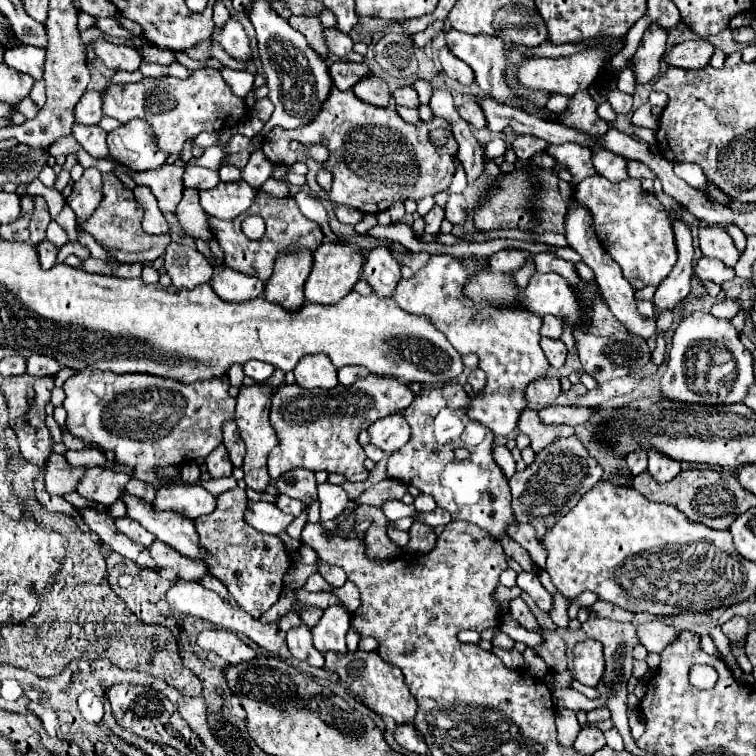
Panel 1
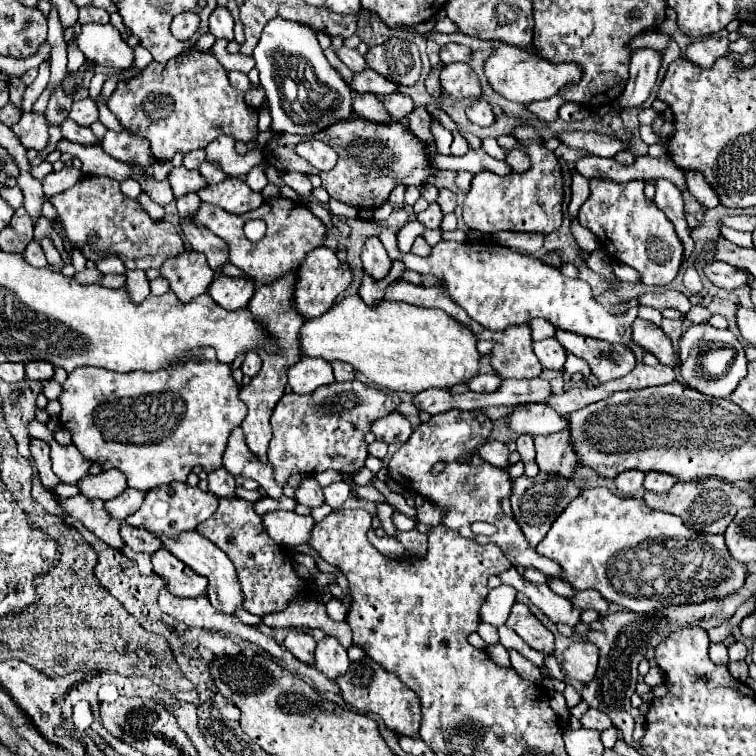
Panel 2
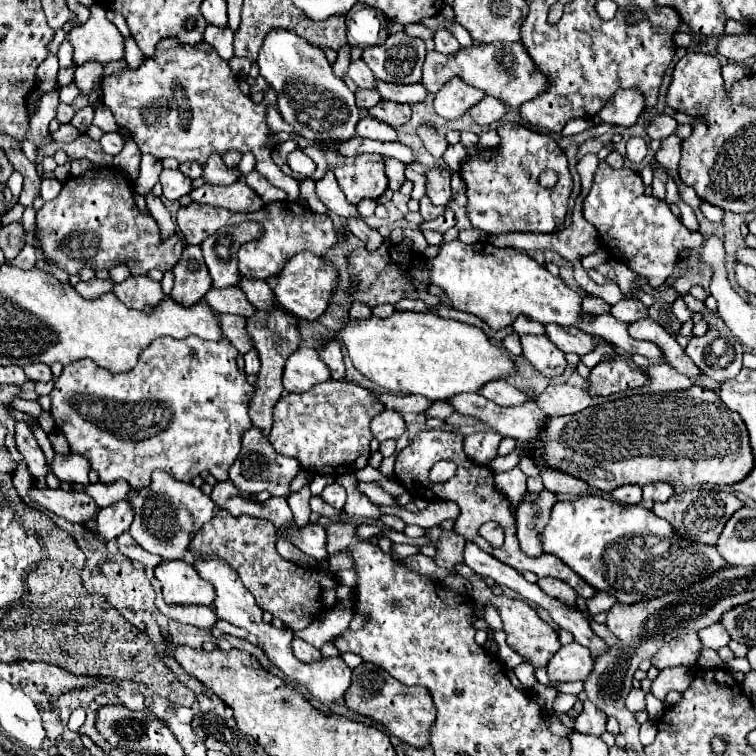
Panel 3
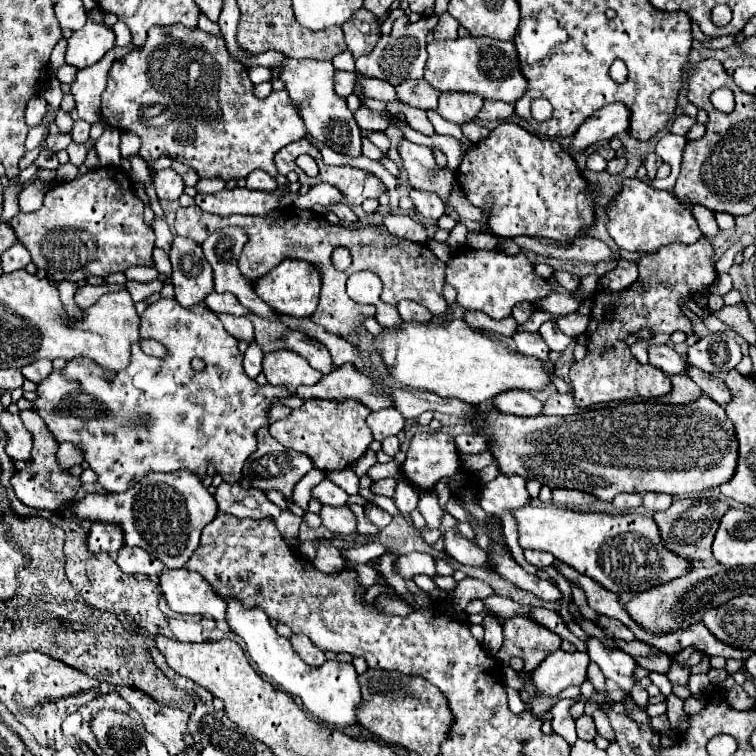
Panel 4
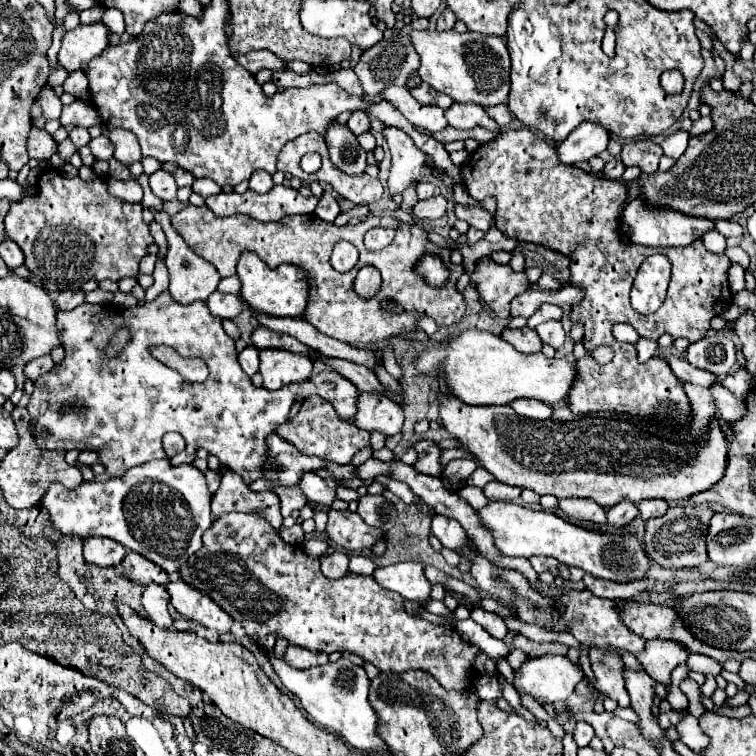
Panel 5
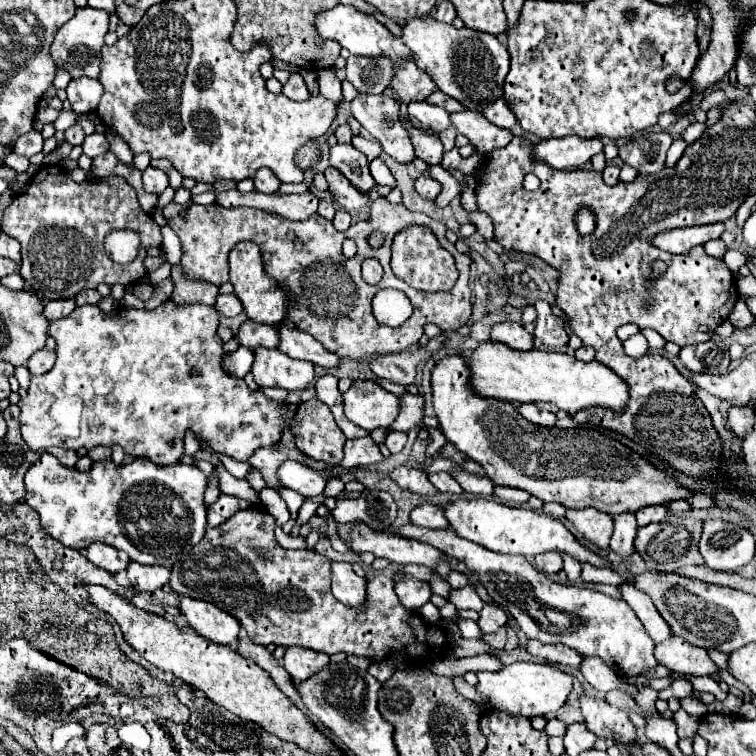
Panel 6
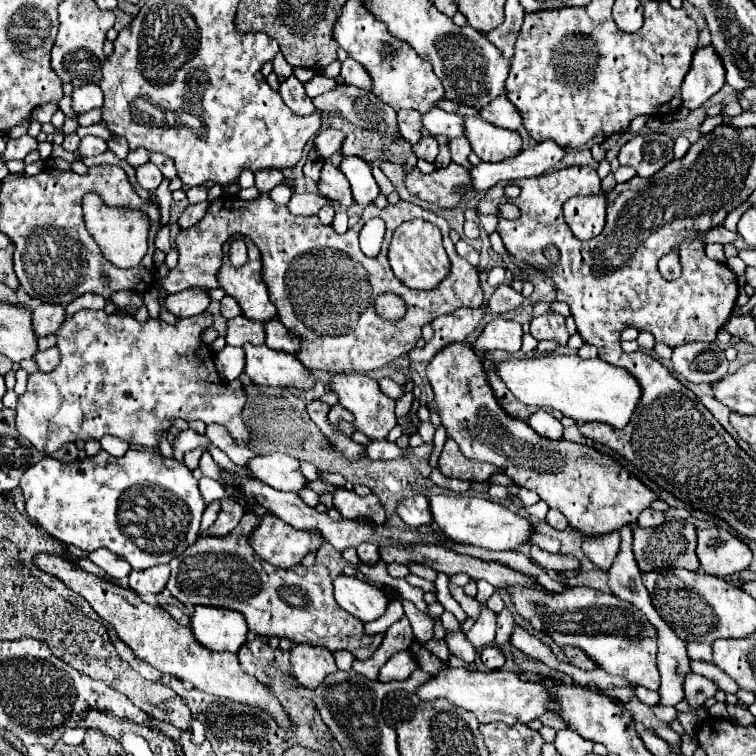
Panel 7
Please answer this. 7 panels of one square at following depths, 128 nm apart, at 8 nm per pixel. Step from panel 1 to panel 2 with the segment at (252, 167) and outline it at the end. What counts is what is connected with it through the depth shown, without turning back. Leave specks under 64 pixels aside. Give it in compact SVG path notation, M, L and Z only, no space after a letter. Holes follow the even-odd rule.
M256 166L256 168L252 168L252 170L248 172L246 184L248 184L254 192L262 192L262 190L264 190L264 186L268 184L268 180L266 180L266 176L264 176L262 166Z

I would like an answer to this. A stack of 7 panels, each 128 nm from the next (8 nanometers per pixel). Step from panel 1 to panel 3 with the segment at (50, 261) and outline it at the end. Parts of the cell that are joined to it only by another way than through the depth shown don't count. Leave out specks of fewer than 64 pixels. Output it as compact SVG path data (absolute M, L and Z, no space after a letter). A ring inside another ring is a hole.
M26 244L26 246L20 250L20 254L18 254L14 260L10 260L8 264L16 266L16 268L24 268L24 270L34 268L34 266L36 266L36 248L30 246L30 244Z

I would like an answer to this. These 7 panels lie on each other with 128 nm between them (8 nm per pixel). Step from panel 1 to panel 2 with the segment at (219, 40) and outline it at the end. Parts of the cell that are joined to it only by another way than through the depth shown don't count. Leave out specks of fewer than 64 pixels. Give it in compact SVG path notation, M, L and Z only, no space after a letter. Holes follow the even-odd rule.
M218 6L218 8L212 12L212 16L210 16L210 32L212 32L216 38L228 38L228 40L232 40L232 38L234 38L232 26L234 26L234 18L230 16L228 8Z

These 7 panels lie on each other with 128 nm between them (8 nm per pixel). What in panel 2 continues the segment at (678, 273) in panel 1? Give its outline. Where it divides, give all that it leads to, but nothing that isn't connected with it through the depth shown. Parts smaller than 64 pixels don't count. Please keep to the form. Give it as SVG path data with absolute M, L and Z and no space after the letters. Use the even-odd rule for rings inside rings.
M656 180L656 196L654 196L656 206L668 216L668 220L674 224L676 234L680 236L682 244L684 244L684 258L688 258L694 250L694 242L690 238L690 228L684 220L684 204L682 204L682 194L680 190L668 182L668 180Z

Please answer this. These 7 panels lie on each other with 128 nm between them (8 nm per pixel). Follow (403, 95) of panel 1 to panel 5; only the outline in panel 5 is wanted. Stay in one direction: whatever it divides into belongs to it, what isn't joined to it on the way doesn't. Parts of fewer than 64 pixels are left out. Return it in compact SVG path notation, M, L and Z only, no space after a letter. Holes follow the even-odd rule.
M354 112L348 120L348 128L352 134L362 134L362 132L368 132L368 126L370 126L370 118L366 112Z

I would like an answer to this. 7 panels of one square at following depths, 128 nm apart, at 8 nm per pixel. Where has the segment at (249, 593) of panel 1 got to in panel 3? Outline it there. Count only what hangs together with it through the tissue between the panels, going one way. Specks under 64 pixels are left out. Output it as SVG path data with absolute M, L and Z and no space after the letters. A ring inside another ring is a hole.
M218 510L216 516L192 538L190 552L194 556L220 556L240 576L242 584L252 592L262 610L280 618L286 628L298 632L310 626L314 614L320 614L336 602L336 578L320 568L304 568L284 560L276 552L276 528L268 520L252 516L232 516L228 510Z

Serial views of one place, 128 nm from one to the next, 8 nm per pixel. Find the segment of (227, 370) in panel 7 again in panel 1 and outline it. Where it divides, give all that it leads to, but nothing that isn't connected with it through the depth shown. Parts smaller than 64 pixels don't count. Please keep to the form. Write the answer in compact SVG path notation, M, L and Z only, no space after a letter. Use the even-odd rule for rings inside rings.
M248 360L248 364L244 364L244 374L254 378L256 382L268 380L274 374L274 370L276 368L272 364L266 364L266 362L260 362L260 360Z

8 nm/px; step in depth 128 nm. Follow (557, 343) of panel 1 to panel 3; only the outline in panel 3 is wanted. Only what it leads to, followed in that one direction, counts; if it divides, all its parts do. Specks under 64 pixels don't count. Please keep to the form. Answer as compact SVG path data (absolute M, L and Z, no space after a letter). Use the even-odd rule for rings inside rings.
M520 336L522 352L528 358L528 362L544 376L554 378L560 376L566 368L564 354L548 340L548 336Z

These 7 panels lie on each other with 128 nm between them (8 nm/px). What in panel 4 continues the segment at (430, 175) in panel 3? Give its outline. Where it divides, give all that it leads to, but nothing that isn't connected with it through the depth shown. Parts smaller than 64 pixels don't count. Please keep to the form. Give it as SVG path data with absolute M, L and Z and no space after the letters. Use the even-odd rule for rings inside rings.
M402 138L398 146L398 154L402 158L402 168L412 188L436 192L442 200L448 198L448 190L452 186L454 172L450 168L444 168L444 170L438 168L430 148Z

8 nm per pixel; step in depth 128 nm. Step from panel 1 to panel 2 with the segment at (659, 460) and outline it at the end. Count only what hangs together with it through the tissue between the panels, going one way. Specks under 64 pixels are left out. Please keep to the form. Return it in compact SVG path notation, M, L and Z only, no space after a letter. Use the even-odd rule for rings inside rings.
M648 472L646 480L644 480L644 490L654 492L654 494L662 494L662 492L668 492L676 482L678 482L676 476L668 476L662 472Z

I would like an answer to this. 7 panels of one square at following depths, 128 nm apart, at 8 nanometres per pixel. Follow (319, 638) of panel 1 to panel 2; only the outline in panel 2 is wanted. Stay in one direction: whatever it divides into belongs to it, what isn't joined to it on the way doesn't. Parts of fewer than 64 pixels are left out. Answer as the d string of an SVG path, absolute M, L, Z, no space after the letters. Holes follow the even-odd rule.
M332 598L330 602L326 602L326 610L328 610L328 616L332 620L344 620L346 618L346 606L338 598ZM326 636L326 640L318 642L316 646L316 658L312 668L324 674L328 680L336 682L338 676L342 676L350 666L350 660L346 656L346 650L340 646L340 642L332 636Z

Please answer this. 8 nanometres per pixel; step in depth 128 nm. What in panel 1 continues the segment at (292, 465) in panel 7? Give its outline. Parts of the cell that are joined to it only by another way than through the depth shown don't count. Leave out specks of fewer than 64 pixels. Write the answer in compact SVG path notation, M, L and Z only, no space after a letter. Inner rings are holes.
M318 484L318 502L320 502L320 522L328 526L328 522L336 520L346 508L348 496L342 486L336 484Z

